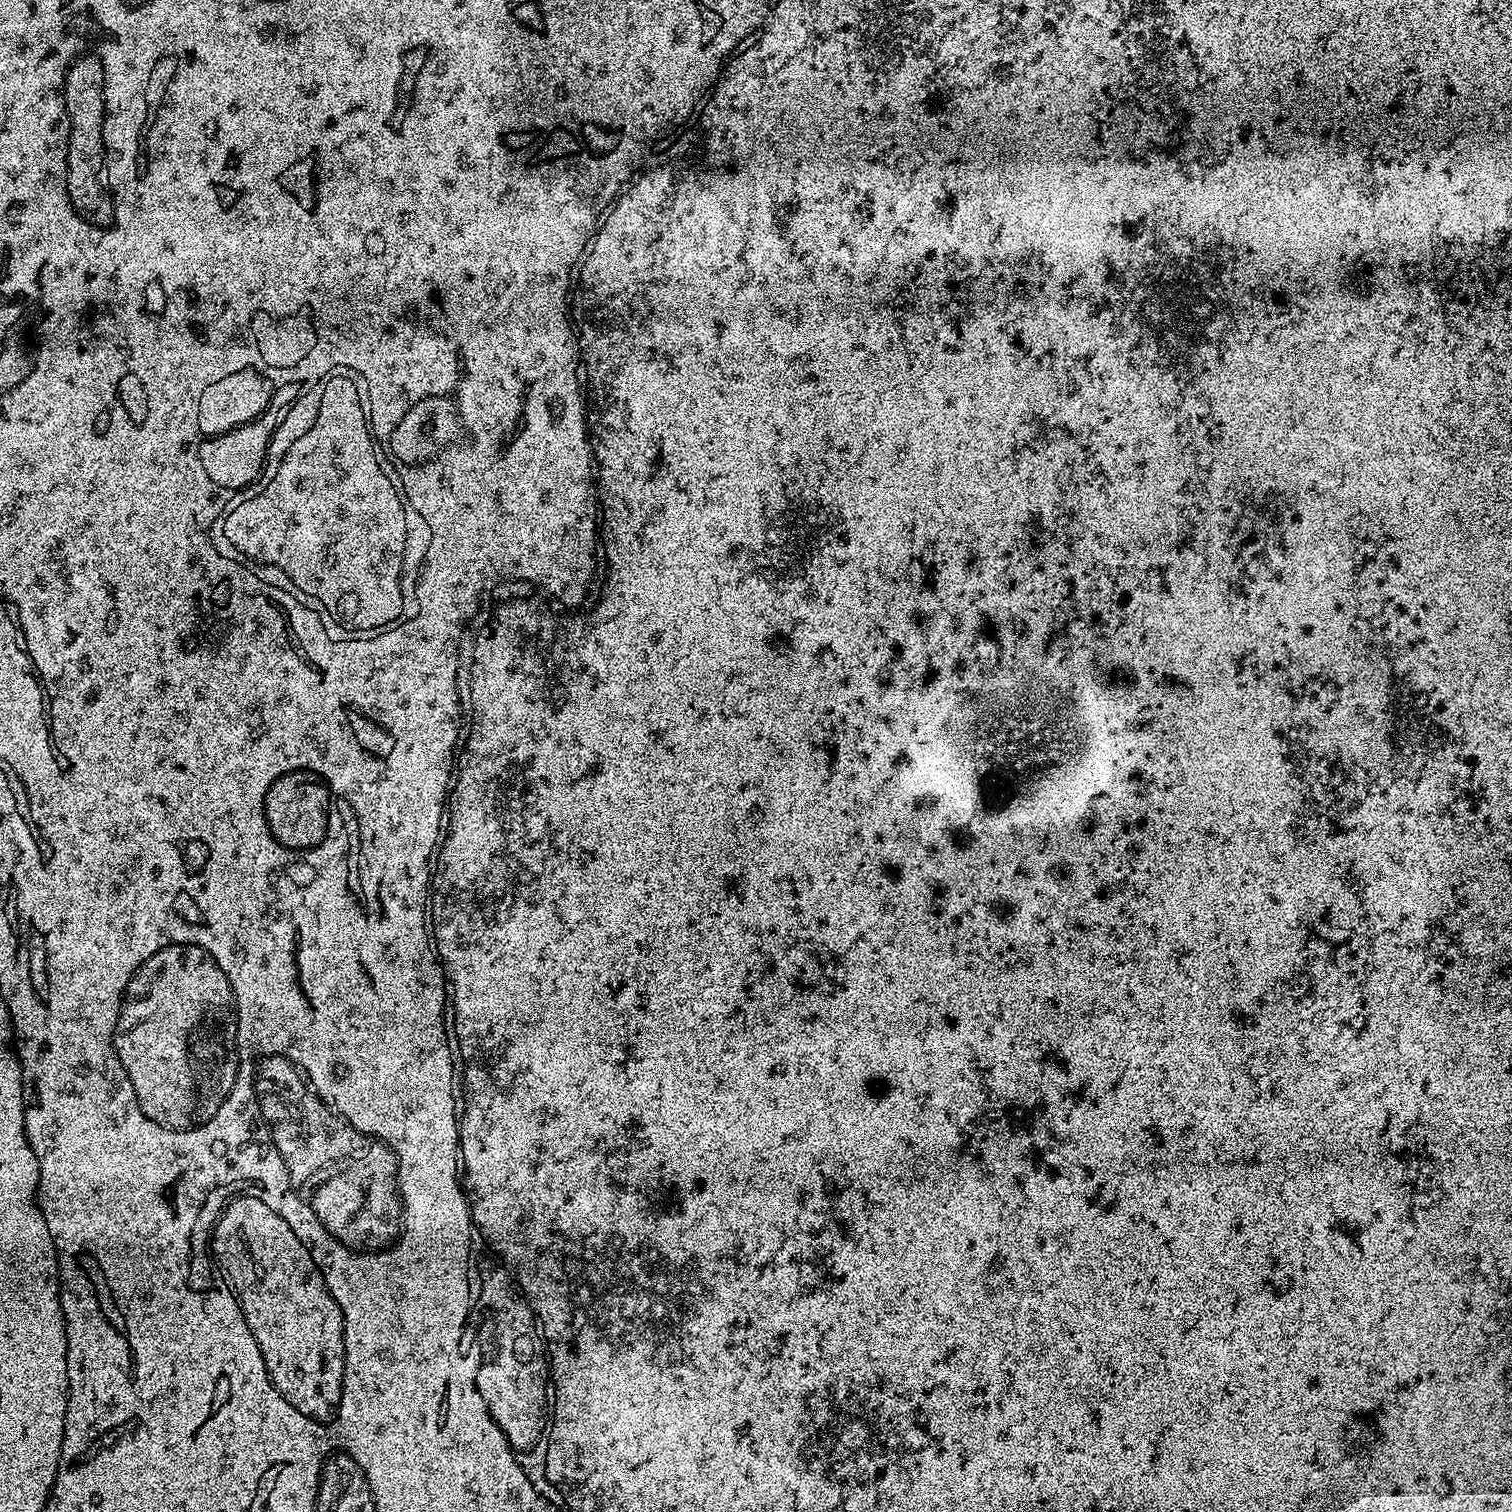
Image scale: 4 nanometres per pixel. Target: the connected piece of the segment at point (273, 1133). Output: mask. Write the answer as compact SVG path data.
M252 1052L248 1084L252 1087L250 1099L256 1104L256 1116L260 1116L260 1128L268 1132L268 1144L272 1144L276 1156L280 1156L288 1192L312 1212L312 1220L320 1224L324 1236L328 1236L332 1244L340 1244L348 1256L360 1256L360 1260L376 1260L376 1256L397 1252L406 1234L406 1201L396 1144L392 1144L388 1136L376 1136L376 1132L352 1124L352 1116L344 1116L344 1112L320 1092L318 1078L309 1074L300 1060L292 1060L288 1052Z

